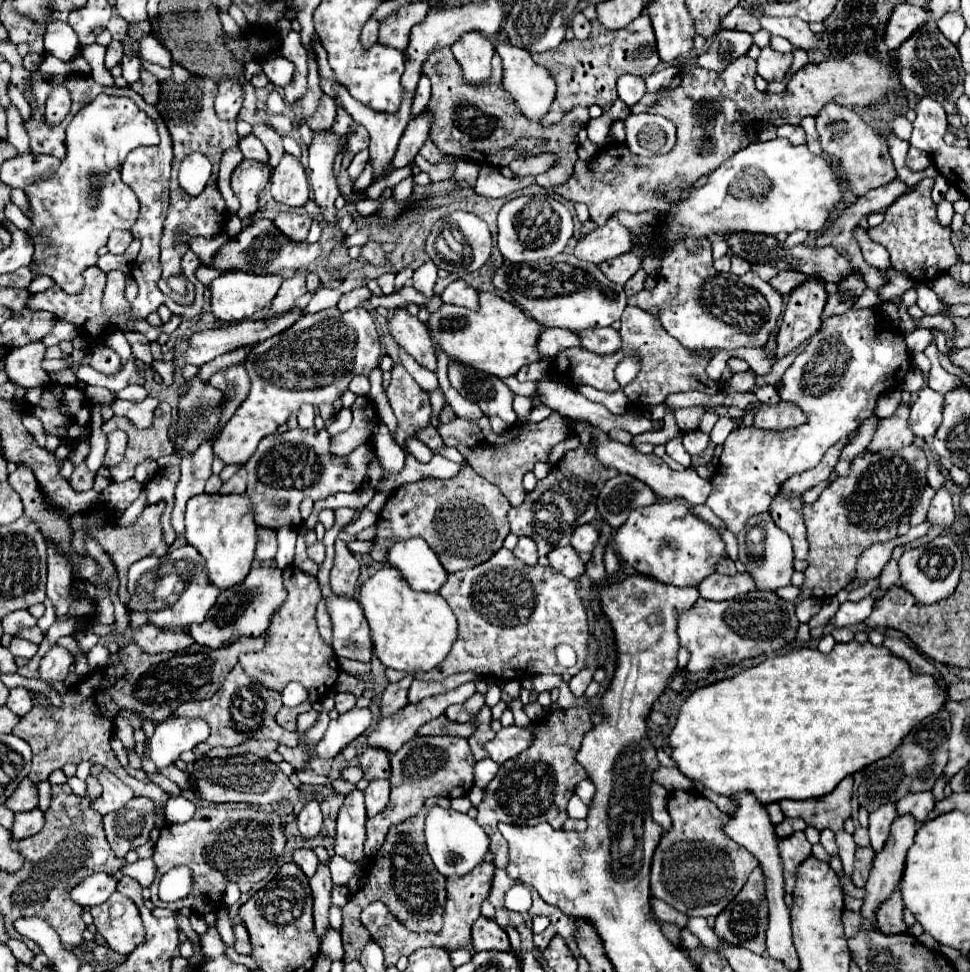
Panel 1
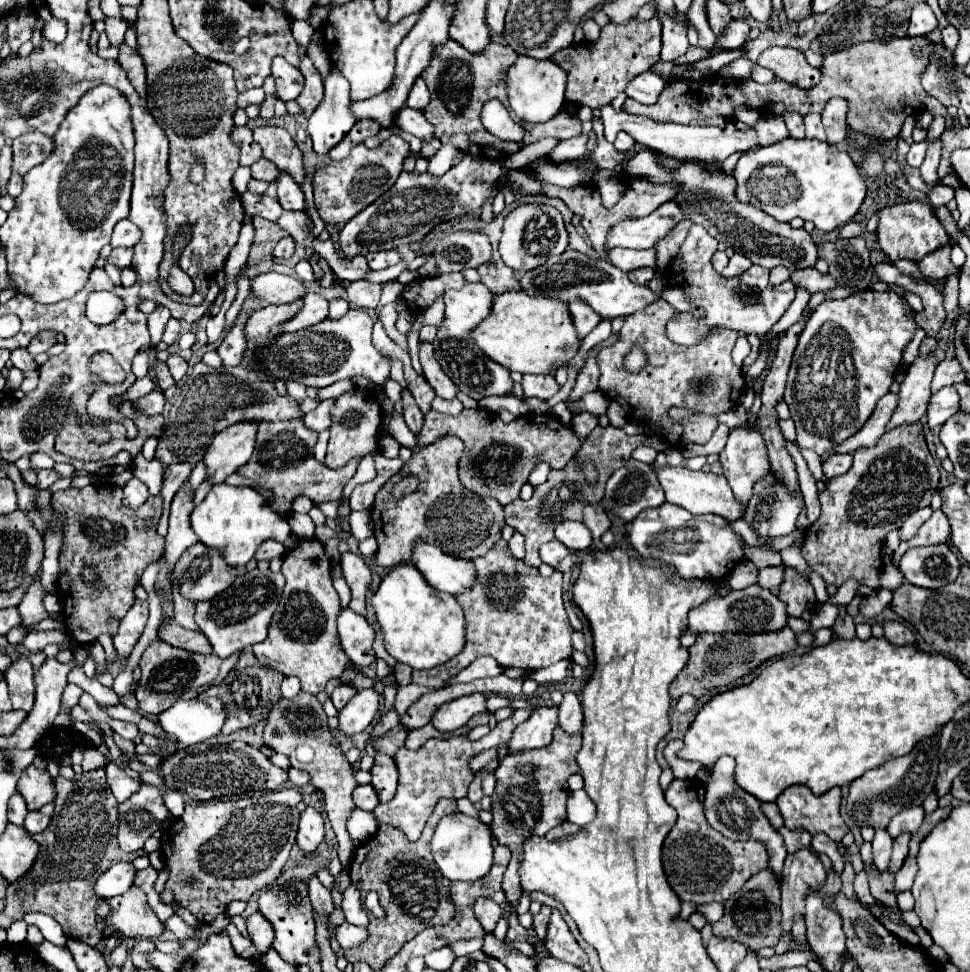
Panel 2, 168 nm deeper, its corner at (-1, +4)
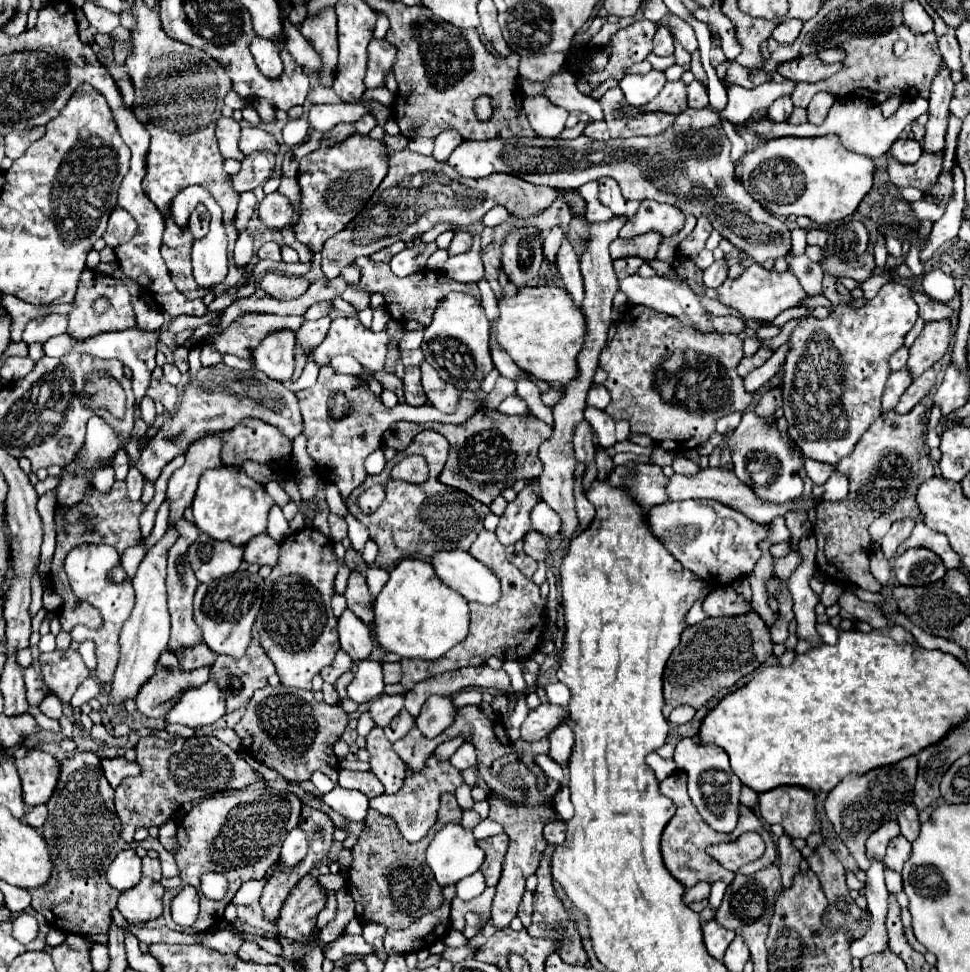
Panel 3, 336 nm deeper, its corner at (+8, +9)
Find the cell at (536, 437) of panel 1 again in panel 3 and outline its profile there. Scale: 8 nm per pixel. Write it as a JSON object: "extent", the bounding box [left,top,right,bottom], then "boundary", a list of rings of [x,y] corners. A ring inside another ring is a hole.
{"extent":[383,408,553,504],"boundary":[[[479,408],[467,422],[463,424],[439,424],[439,422],[427,422],[427,424],[411,424],[411,422],[395,422],[387,434],[383,434],[383,442],[389,448],[405,450],[411,440],[421,432],[433,428],[439,434],[443,434],[449,444],[449,460],[439,476],[439,480],[447,486],[453,486],[457,490],[467,492],[475,500],[483,504],[491,504],[495,496],[499,496],[505,488],[511,488],[517,480],[533,480],[543,472],[543,462],[537,456],[539,446],[551,438],[553,428],[547,426],[543,420],[535,418],[533,414],[527,416],[505,416],[491,408]]]}

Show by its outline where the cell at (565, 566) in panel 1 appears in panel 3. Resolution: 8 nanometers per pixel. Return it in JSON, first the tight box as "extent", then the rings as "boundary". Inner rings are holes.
{"extent":[523,532,547,562],"boundary":[[[527,532],[527,536],[523,538],[525,540],[525,552],[537,560],[537,562],[543,562],[547,558],[547,538],[539,532]]]}

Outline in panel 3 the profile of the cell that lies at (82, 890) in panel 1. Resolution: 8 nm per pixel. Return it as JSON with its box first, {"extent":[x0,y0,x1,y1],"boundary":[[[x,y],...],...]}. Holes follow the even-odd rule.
{"extent":[105,848,141,892],"boundary":[[[131,848],[123,850],[115,856],[105,874],[107,874],[107,884],[123,892],[141,880],[141,858]]]}

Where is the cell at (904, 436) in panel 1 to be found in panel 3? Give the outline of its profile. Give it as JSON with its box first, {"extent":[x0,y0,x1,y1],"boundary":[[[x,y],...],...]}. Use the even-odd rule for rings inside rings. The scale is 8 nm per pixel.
{"extent":[907,320,951,380],"boundary":[[[949,320],[925,324],[919,338],[909,348],[907,370],[911,374],[911,380],[919,378],[927,368],[931,368],[945,354],[949,340],[951,340]]]}

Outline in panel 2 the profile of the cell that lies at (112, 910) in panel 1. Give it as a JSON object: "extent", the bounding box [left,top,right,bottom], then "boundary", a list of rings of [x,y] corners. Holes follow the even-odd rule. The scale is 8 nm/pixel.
{"extent":[106,887,164,939],"boundary":[[[132,887],[120,897],[110,899],[112,915],[106,923],[116,925],[120,937],[132,939],[158,939],[164,933],[164,923],[156,917],[140,887]]]}

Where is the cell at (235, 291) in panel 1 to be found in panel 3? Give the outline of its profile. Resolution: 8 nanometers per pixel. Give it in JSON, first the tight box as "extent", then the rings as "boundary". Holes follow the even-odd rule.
{"extent":[259,272,309,300],"boundary":[[[267,272],[261,278],[259,288],[277,300],[293,300],[309,288],[309,282],[303,276],[295,278],[295,276],[281,276],[275,272]]]}

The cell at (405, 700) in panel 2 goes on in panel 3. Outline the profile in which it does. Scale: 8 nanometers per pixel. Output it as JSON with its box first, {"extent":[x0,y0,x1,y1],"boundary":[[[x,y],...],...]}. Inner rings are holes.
{"extent":[369,694,403,728],"boundary":[[[381,694],[369,704],[371,716],[377,726],[385,728],[401,710],[403,710],[403,694]]]}

